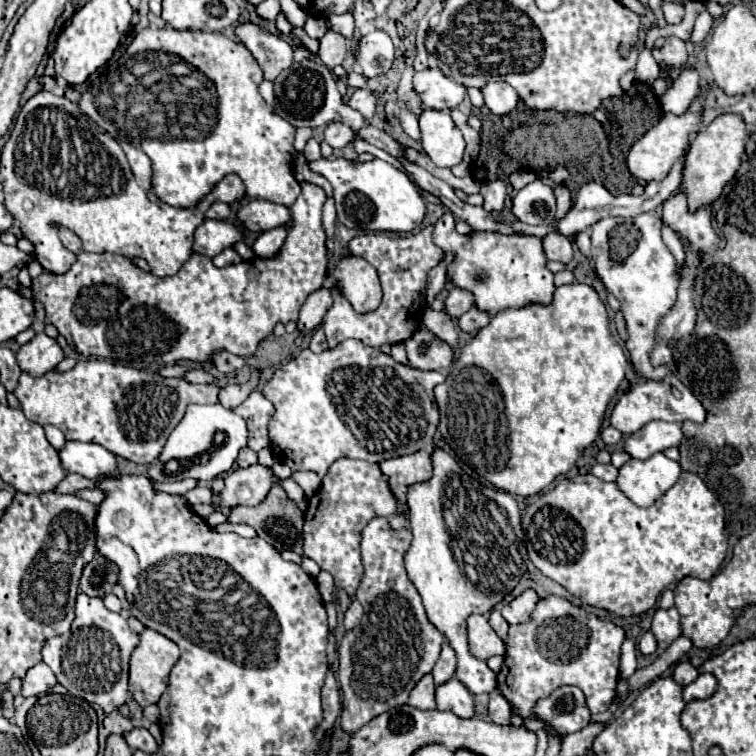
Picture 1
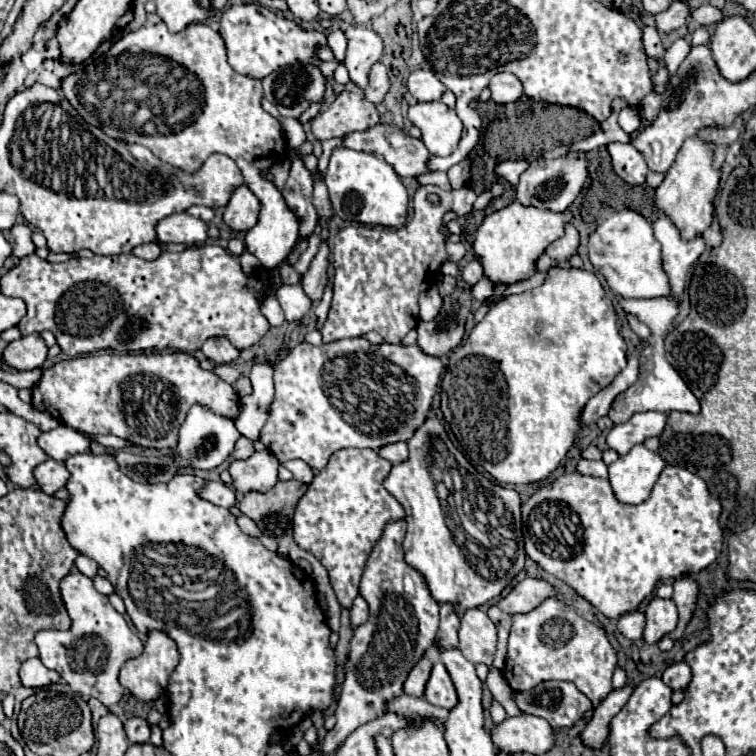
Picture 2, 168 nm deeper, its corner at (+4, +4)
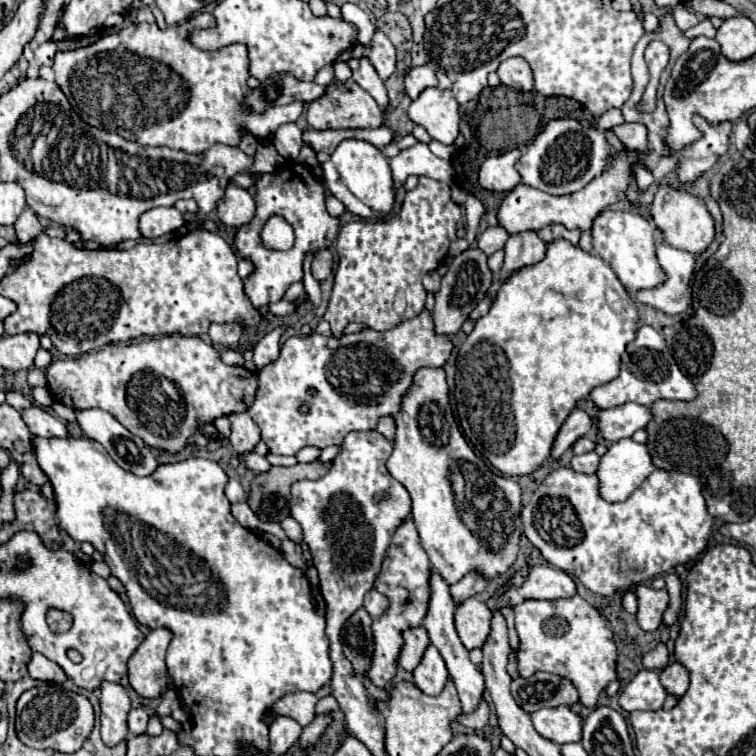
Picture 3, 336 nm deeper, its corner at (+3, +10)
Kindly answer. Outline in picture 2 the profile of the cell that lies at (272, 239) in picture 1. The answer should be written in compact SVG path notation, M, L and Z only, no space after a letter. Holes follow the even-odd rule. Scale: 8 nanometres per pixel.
M154 24L154 26L142 26L124 38L120 38L116 44L110 46L102 54L102 58L94 58L86 62L78 72L66 76L60 84L66 100L76 108L76 112L88 122L98 128L102 128L108 136L116 140L124 140L128 144L136 142L152 150L154 156L160 160L172 164L174 168L182 168L186 172L194 172L202 166L202 162L212 154L220 152L240 166L246 184L260 200L260 214L254 228L246 232L246 250L254 254L264 268L276 268L286 254L292 250L292 246L298 240L298 220L286 206L282 194L276 190L272 182L268 182L266 172L272 164L280 162L286 150L282 126L280 122L270 116L260 100L262 100L262 82L246 78L242 74L236 74L226 58L226 46L218 32L214 32L206 24L190 24L184 32L168 32L166 26ZM130 90L148 90L148 98L144 102L134 102L130 96Z

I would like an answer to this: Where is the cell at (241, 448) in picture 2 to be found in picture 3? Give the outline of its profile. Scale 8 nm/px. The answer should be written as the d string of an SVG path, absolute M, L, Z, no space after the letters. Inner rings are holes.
M241 412L241 414L231 414L231 436L229 442L231 446L243 454L243 452L251 452L255 448L255 444L261 440L259 436L259 428L257 424L251 420L249 414Z

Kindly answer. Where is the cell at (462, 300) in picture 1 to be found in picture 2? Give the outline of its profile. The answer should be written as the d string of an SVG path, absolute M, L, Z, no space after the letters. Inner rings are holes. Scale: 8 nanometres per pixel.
M472 258L472 260L464 266L464 270L462 270L462 280L470 282L470 284L474 286L474 284L478 282L478 278L482 278L482 274L484 274L484 270L482 270L480 258Z

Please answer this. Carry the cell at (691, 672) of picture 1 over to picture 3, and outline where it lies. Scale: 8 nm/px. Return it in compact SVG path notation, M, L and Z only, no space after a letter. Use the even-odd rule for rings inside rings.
M671 662L669 666L665 666L659 676L661 676L661 684L665 686L665 690L669 694L675 694L677 698L681 698L689 688L689 672L679 662Z

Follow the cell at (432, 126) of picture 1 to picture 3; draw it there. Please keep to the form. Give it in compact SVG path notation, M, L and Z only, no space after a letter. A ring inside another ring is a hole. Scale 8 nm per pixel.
M425 88L407 114L441 144L453 144L459 136L459 104L451 90Z

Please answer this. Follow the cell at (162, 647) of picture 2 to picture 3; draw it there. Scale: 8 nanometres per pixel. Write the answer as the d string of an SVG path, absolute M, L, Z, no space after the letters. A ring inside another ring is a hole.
M151 630L143 644L127 662L127 678L141 698L157 698L167 688L165 654L171 642L171 630Z

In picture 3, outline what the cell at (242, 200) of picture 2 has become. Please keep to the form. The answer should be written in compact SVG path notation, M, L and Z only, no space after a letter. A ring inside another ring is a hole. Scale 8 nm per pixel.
M229 182L225 196L217 204L217 216L225 226L241 228L255 216L255 198L245 188Z

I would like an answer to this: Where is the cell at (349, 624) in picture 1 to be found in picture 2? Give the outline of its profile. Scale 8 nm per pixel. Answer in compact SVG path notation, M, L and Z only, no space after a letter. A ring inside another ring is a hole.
M358 596L354 600L354 606L350 608L350 620L352 620L354 628L360 626L360 624L364 624L368 620L368 604L366 604L366 600L362 596Z

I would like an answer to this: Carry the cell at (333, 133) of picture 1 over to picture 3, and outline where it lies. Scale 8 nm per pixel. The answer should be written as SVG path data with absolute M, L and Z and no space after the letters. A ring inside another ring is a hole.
M353 80L335 82L327 86L325 94L309 104L307 122L315 130L329 130L329 128L379 128L383 124L383 112L377 102Z

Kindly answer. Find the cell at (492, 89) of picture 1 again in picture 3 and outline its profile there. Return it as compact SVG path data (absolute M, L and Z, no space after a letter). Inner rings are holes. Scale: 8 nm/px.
M509 58L505 62L499 64L497 74L501 78L503 86L521 90L521 92L529 92L533 88L533 76L531 76L531 68L523 58Z

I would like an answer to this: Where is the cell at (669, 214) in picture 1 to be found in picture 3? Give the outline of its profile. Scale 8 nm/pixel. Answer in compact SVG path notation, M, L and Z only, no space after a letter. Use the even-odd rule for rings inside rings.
M657 234L655 242L657 242L657 258L659 258L661 268L667 274L667 282L651 290L639 290L637 300L665 314L679 314L687 310L691 302L689 282L693 278L695 254L667 246L661 234Z

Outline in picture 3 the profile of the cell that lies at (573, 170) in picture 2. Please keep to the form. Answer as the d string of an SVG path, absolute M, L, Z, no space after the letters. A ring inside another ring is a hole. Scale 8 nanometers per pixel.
M551 120L545 130L525 148L525 154L517 162L521 182L543 190L551 196L567 196L581 190L607 166L607 140L601 130L593 128L587 120Z

